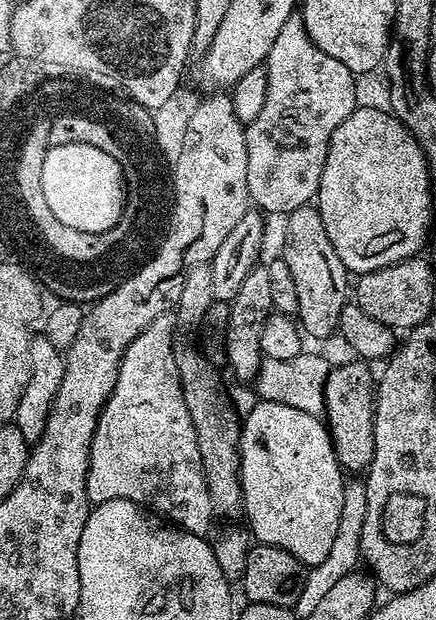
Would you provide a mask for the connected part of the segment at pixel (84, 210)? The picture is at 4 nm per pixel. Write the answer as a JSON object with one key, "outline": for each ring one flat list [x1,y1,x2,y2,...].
{"outline":[[86,143,53,146,41,167,41,186,49,208,62,223,79,231,105,233,123,215,125,184,122,167,112,155]]}

